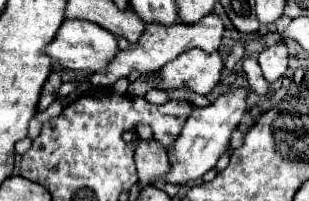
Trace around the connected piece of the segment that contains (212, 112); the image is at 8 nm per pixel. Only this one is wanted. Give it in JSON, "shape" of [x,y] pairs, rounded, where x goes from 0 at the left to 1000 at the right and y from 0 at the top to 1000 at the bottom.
{"shape":[[[744,438],[738,458],[712,468],[680,527],[667,537],[628,537],[602,627],[589,637],[557,756],[550,756],[550,806],[557,846],[537,886],[544,915],[602,915],[634,886],[654,886],[680,836],[699,826],[706,786],[738,746],[744,726],[744,677],[770,637],[777,597],[796,567],[796,498],[803,458],[796,438]]]}

